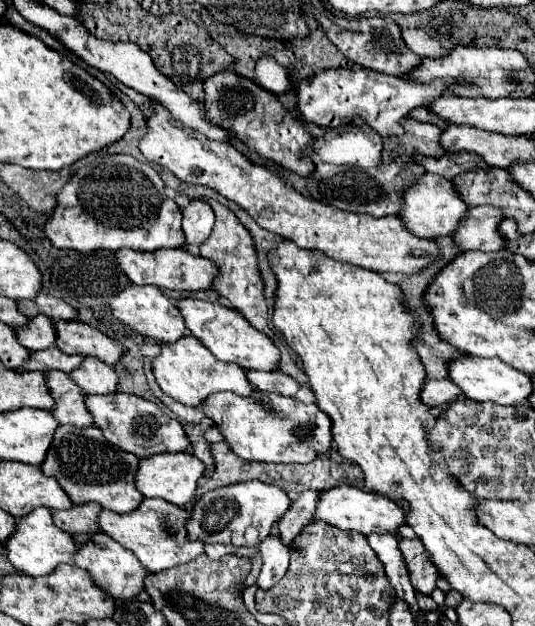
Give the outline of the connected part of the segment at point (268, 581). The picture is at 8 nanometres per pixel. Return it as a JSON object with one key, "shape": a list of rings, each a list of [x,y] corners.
{"shape":[[[271,534],[259,544],[259,554],[263,558],[263,568],[257,584],[259,588],[267,590],[285,576],[289,566],[289,546],[285,546],[277,534]]]}

